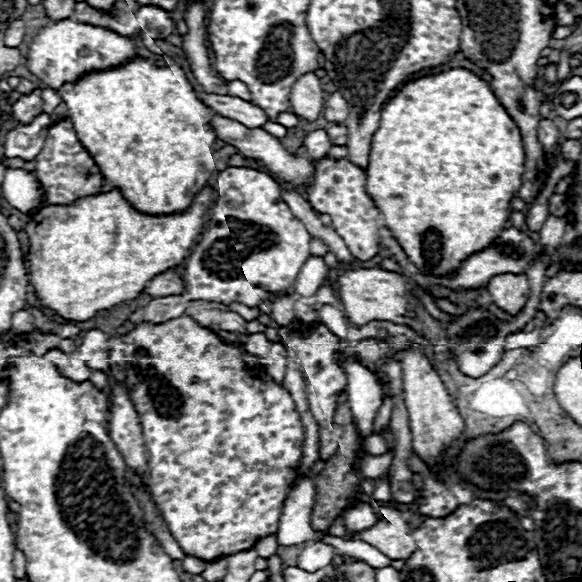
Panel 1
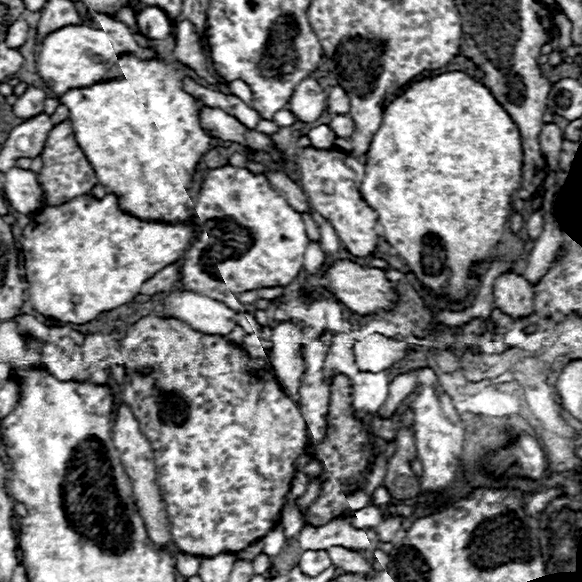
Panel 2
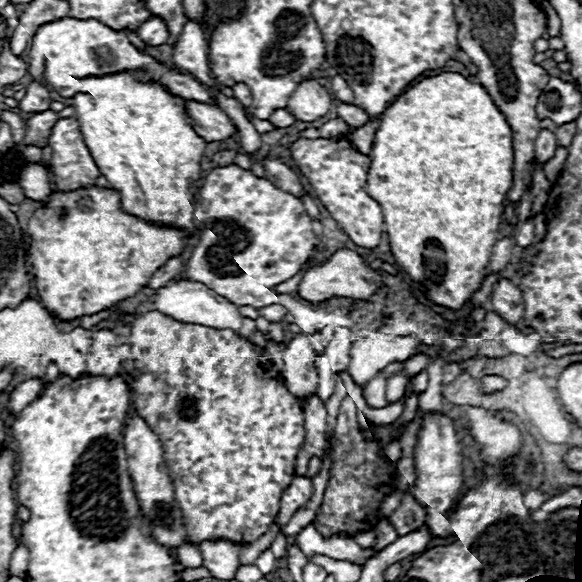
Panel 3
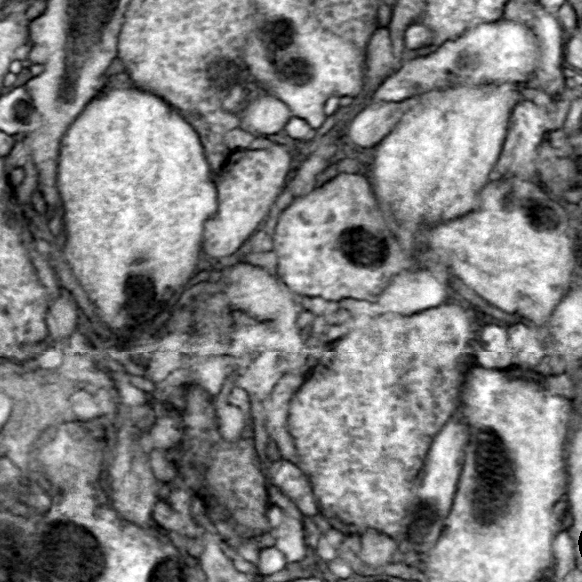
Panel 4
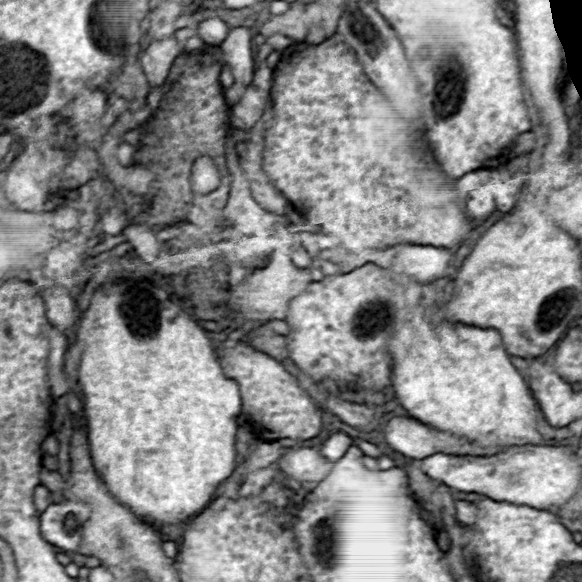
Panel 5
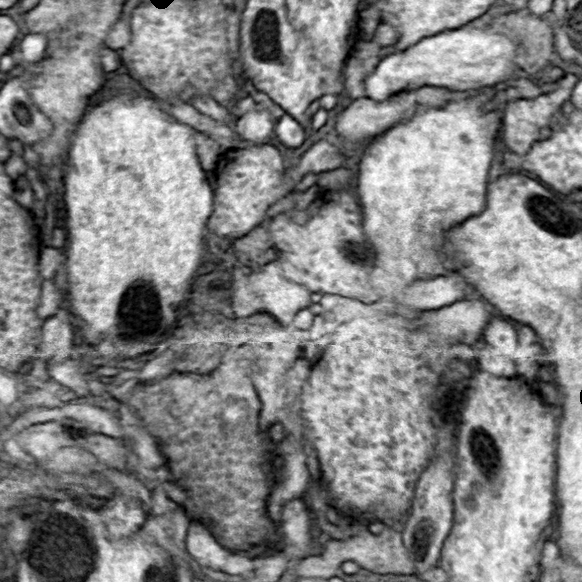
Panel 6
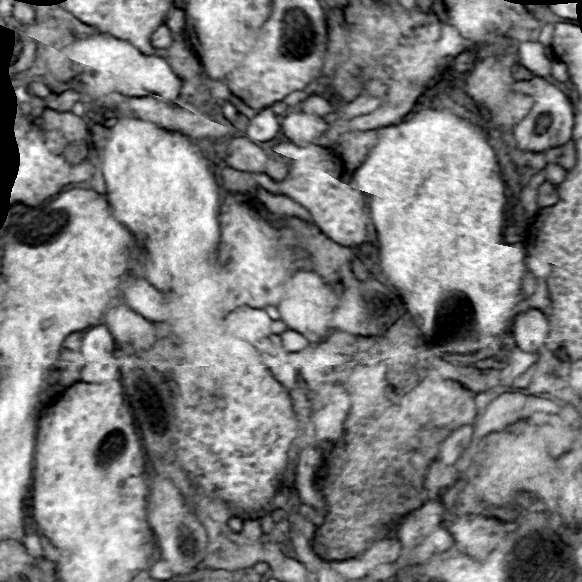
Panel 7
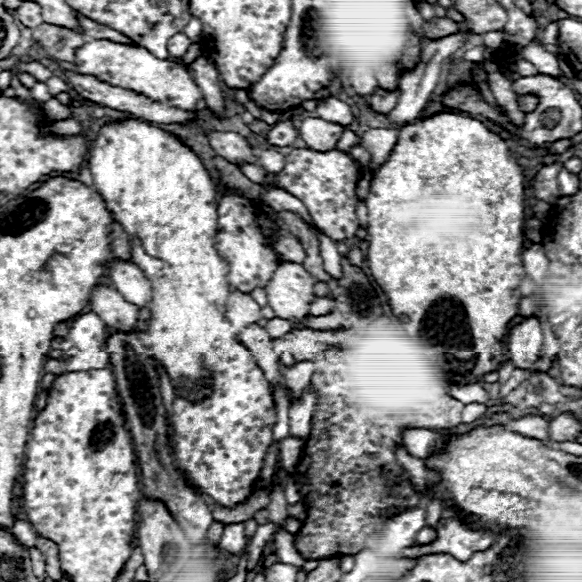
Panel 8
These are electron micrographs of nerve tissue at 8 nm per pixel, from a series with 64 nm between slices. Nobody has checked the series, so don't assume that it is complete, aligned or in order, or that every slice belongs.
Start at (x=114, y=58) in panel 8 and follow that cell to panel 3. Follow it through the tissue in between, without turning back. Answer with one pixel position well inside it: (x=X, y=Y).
(x=75, y=49)

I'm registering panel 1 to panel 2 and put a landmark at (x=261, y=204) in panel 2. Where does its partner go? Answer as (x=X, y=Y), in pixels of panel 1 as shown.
(x=261, y=205)

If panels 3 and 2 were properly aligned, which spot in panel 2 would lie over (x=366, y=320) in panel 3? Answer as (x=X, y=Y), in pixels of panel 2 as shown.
(x=364, y=325)

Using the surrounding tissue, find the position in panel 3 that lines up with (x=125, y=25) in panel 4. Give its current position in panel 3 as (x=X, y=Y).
(x=449, y=13)

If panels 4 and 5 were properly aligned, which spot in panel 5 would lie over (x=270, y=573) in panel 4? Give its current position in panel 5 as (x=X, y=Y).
(x=210, y=20)

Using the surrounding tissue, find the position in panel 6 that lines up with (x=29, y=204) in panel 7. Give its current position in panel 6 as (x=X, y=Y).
(x=571, y=191)

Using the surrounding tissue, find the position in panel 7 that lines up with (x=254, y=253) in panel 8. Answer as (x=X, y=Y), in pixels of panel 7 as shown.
(x=261, y=265)

